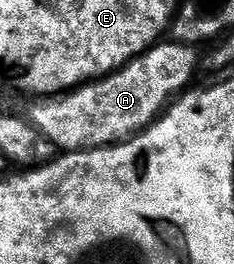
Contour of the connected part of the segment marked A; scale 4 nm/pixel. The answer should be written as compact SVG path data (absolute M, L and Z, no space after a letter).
M177 42L166 43L155 44L136 59L129 60L118 71L111 72L100 80L91 80L88 84L56 96L35 99L31 103L34 105L30 112L28 111L30 123L36 125L54 143L55 149L63 153L84 152L87 148L108 148L137 136L166 111L175 97L191 87L190 79L193 78L194 71L199 71L200 68L200 52L197 47Z

